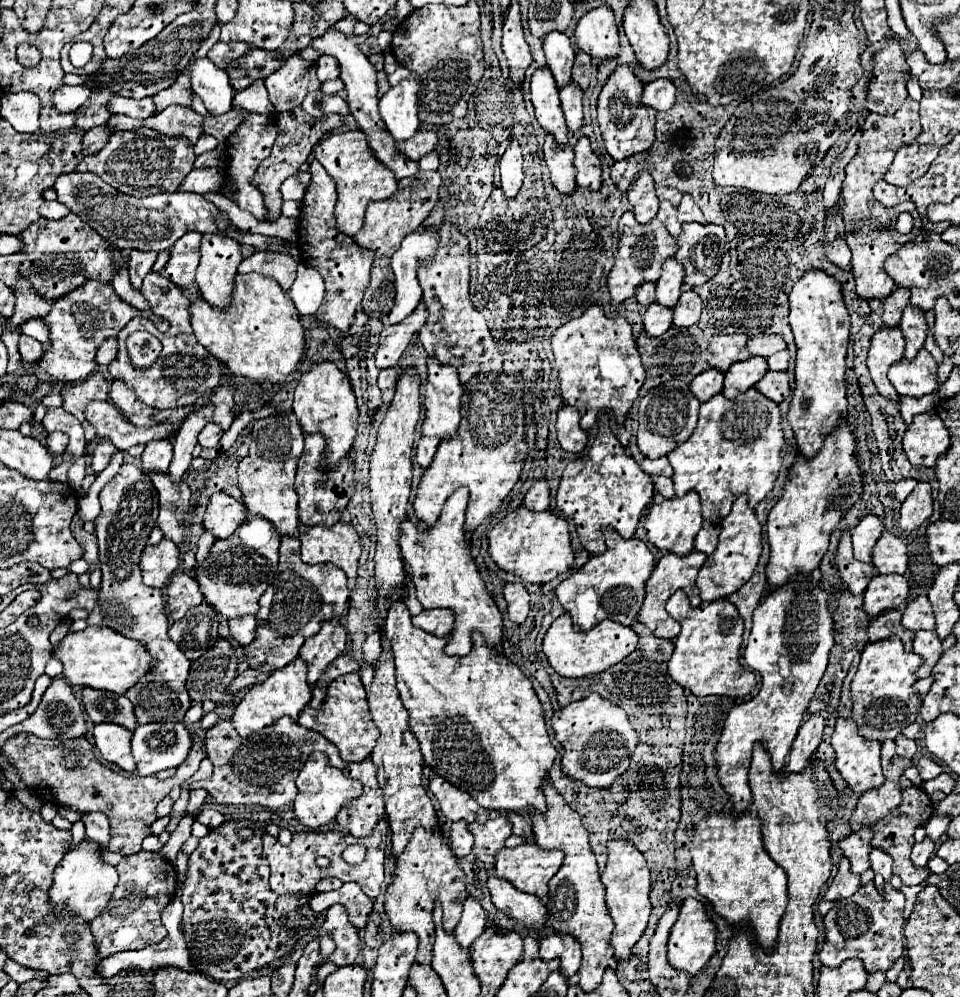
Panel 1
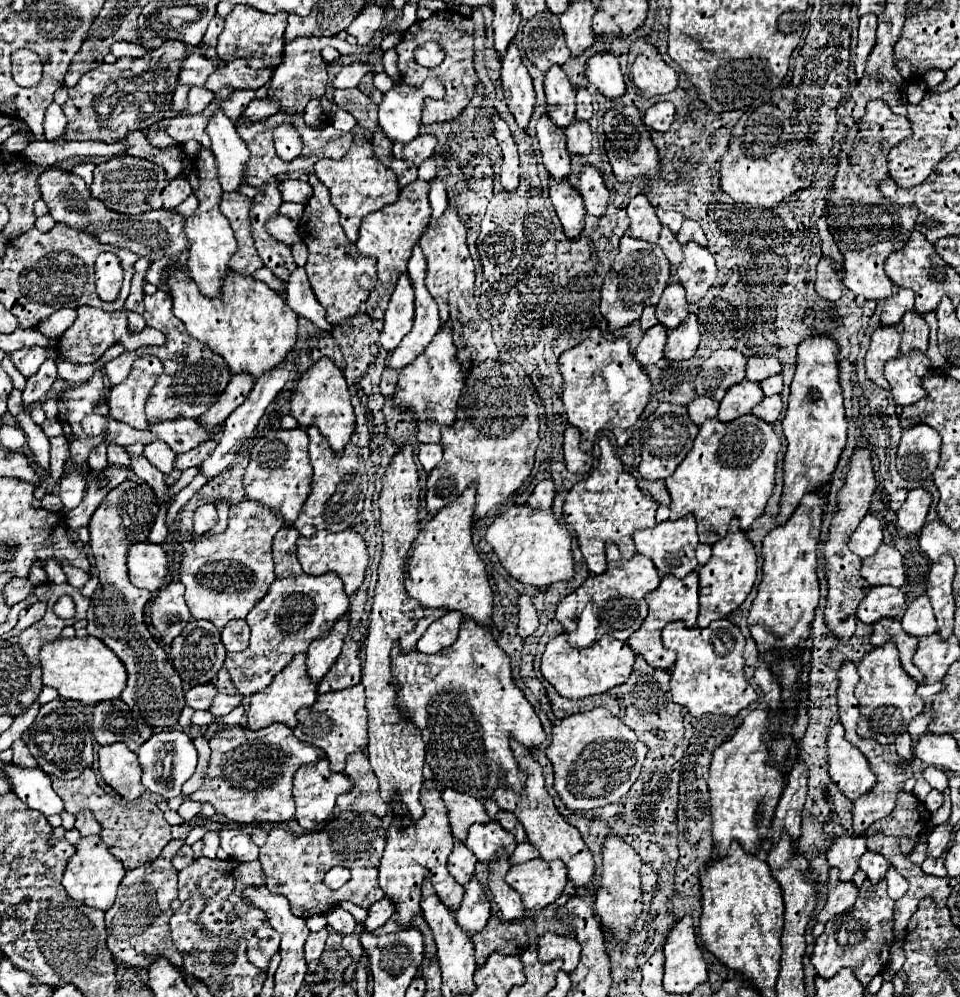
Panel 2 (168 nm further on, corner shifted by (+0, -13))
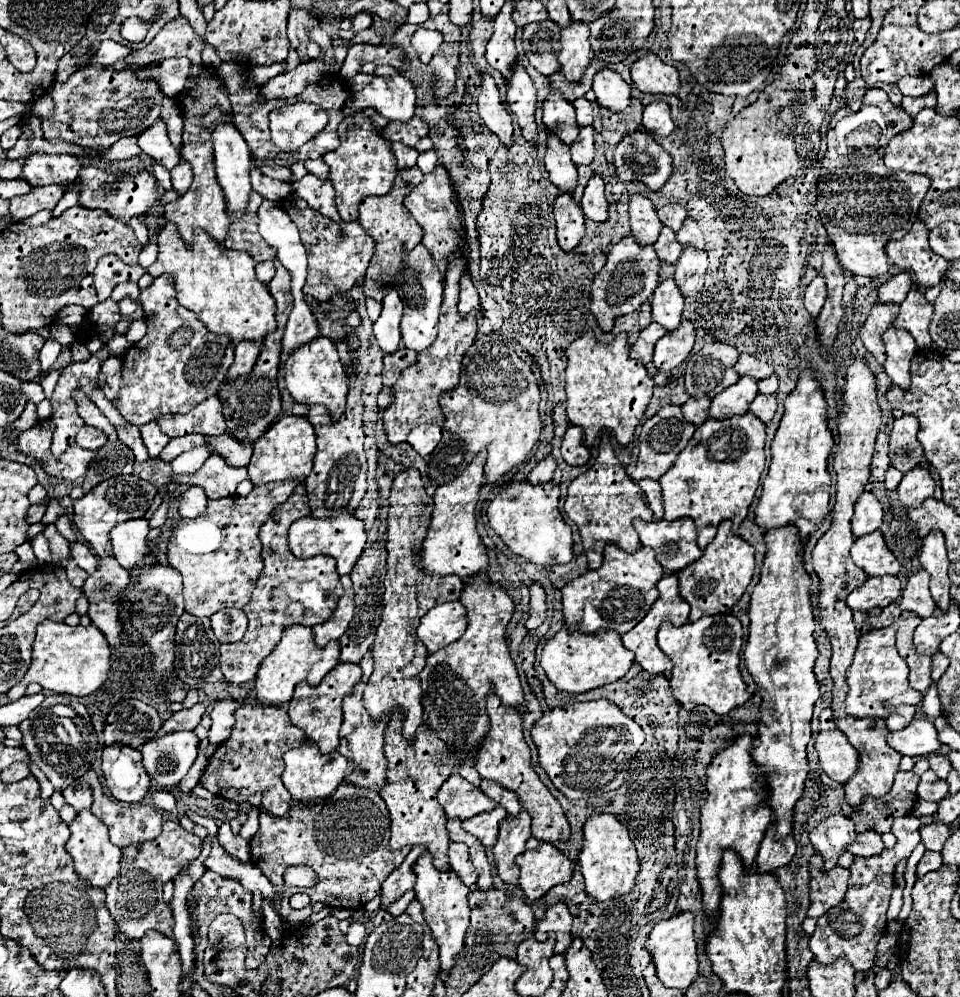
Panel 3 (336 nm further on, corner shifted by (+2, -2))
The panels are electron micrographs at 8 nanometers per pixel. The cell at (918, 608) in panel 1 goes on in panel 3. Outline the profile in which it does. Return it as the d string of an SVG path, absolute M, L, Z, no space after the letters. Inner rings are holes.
M925 570L913 574L901 594L899 608L907 612L915 612L919 618L927 618L935 610L935 602L929 594L929 576Z

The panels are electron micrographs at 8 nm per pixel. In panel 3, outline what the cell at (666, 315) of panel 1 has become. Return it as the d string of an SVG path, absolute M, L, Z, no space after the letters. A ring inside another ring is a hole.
M651 322L647 328L641 330L637 342L631 346L631 358L637 358L641 362L651 362L653 358L653 348L655 348L655 342L665 334L667 330L663 326L659 326L657 322Z

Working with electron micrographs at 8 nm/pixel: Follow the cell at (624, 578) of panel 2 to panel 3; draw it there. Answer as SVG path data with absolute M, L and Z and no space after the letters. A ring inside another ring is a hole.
M607 544L603 554L603 566L589 570L583 576L571 580L563 592L563 618L569 632L599 632L617 630L619 634L629 632L651 608L657 598L655 588L663 576L663 566L655 560L651 548L641 546L637 552L623 552L617 544Z

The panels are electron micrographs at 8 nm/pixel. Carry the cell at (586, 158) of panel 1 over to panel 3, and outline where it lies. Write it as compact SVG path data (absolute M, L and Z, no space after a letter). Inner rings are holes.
M593 174L585 186L585 194L581 200L585 216L595 222L607 220L607 200L603 194L603 186L605 186L603 178L599 174Z

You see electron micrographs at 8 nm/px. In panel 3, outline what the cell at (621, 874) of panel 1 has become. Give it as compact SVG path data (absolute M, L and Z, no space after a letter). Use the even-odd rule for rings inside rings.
M615 814L591 816L583 826L583 834L585 844L579 854L579 868L585 878L587 892L599 902L631 892L631 888L635 886L635 878L639 874L639 856L627 830L615 818Z

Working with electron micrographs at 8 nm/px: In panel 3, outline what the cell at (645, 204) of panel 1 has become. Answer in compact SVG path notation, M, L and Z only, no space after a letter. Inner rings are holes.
M633 194L629 198L629 216L631 216L631 234L639 240L639 244L653 244L663 226L653 202L647 196Z

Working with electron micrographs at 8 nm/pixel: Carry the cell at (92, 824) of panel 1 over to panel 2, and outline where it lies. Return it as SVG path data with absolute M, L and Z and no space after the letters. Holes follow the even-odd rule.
M81 811L75 815L75 829L81 835L99 835L101 833L101 825L95 821L91 811Z

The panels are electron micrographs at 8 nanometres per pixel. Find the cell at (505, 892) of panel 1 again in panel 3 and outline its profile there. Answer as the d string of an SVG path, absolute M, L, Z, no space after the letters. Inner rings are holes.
M525 810L517 818L507 816L499 828L499 838L493 846L493 856L497 864L499 878L509 884L519 884L519 868L515 866L515 856L525 852L525 842L531 836L531 820Z

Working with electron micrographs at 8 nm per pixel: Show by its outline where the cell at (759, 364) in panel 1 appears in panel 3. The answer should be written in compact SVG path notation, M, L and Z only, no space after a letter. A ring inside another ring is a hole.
M741 376L737 384L731 384L711 400L709 416L721 420L735 414L745 414L757 394L757 382L751 376Z

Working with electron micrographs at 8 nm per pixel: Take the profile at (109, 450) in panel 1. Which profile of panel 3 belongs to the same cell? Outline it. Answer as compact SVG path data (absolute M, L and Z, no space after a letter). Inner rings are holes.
M83 426L81 430L79 430L79 434L77 434L77 444L81 446L81 448L87 448L87 450L97 450L97 448L101 448L103 444L107 442L107 436L99 430L99 428L95 428L95 426Z

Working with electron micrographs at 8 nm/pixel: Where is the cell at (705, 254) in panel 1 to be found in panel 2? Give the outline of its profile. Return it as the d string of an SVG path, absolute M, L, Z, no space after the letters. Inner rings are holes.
M691 241L685 245L685 259L677 267L677 275L679 283L687 291L687 301L695 303L703 299L705 293L711 289L717 277L717 265L713 255L705 247L699 247Z

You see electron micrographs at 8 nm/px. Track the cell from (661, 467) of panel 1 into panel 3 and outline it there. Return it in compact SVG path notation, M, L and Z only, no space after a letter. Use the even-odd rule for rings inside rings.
M643 478L637 482L639 488L645 492L647 502L655 514L655 518L663 518L663 494L661 494L661 486L657 480L651 478Z

